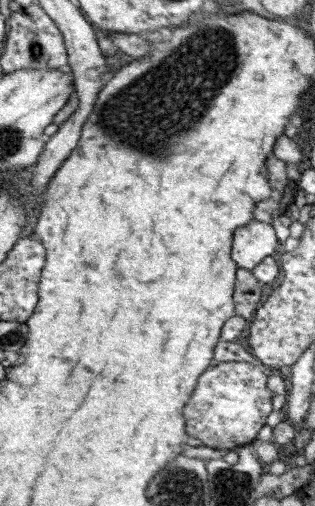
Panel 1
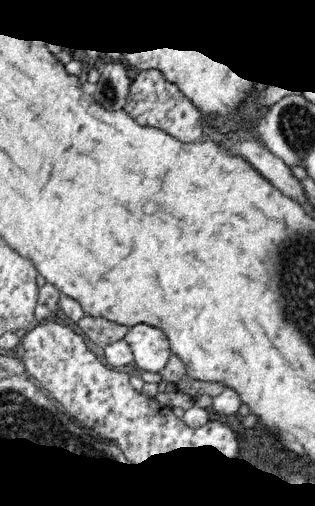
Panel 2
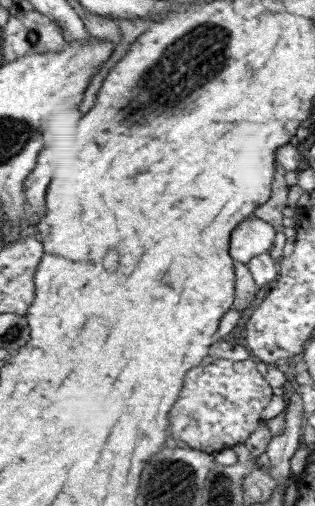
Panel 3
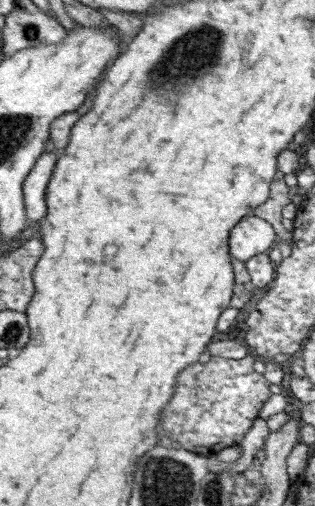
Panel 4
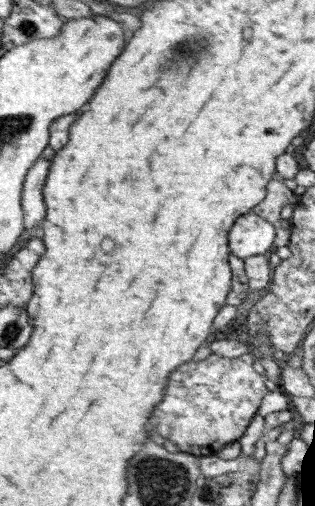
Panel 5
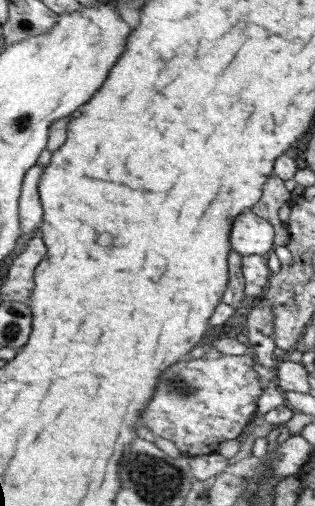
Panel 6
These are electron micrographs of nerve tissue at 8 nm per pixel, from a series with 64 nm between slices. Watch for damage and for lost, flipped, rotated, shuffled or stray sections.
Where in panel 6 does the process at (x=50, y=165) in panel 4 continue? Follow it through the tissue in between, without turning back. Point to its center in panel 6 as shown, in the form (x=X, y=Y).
(x=31, y=207)

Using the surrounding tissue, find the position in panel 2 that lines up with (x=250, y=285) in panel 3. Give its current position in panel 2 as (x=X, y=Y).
(x=106, y=336)

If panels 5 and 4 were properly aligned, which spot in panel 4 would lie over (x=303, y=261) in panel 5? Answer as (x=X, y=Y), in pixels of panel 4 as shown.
(x=303, y=261)

